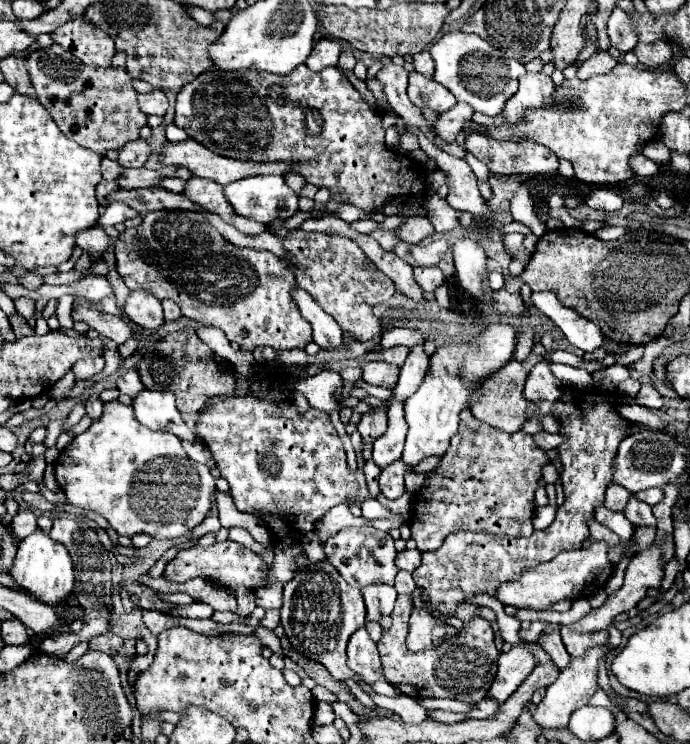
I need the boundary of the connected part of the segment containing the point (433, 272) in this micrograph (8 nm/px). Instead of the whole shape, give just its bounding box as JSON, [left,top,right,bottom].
[414,266,446,292]

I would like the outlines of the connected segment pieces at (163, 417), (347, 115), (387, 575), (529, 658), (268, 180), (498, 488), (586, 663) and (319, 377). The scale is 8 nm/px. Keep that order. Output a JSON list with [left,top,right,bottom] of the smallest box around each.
[[132,390,196,442],[176,64,426,210],[324,526,398,588],[488,642,538,702],[224,176,298,224],[412,410,548,552],[532,644,610,728],[292,370,344,414]]

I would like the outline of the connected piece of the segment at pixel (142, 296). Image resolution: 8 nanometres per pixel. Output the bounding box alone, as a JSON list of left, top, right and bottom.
[124,290,164,330]

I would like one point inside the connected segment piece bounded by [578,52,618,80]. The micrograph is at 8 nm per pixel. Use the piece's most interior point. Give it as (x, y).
(601, 62)

